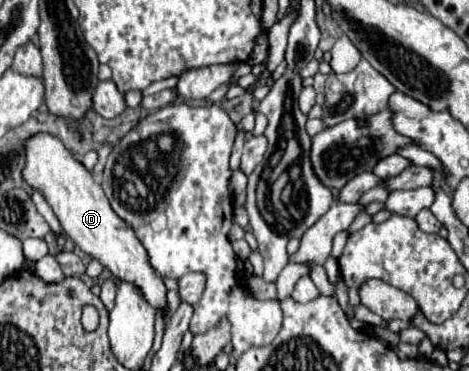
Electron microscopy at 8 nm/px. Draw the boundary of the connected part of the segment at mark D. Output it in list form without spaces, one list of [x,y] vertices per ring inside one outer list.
[[[47,133],[31,137],[25,143],[25,155],[27,155],[27,163],[23,169],[25,181],[47,197],[63,231],[73,239],[73,243],[83,253],[101,261],[101,265],[107,267],[119,281],[133,283],[153,309],[165,311],[167,289],[163,285],[163,279],[149,265],[149,255],[141,241],[137,239],[135,231],[111,209],[101,185],[93,181],[91,173],[77,159],[73,159],[73,155],[57,137]]]

